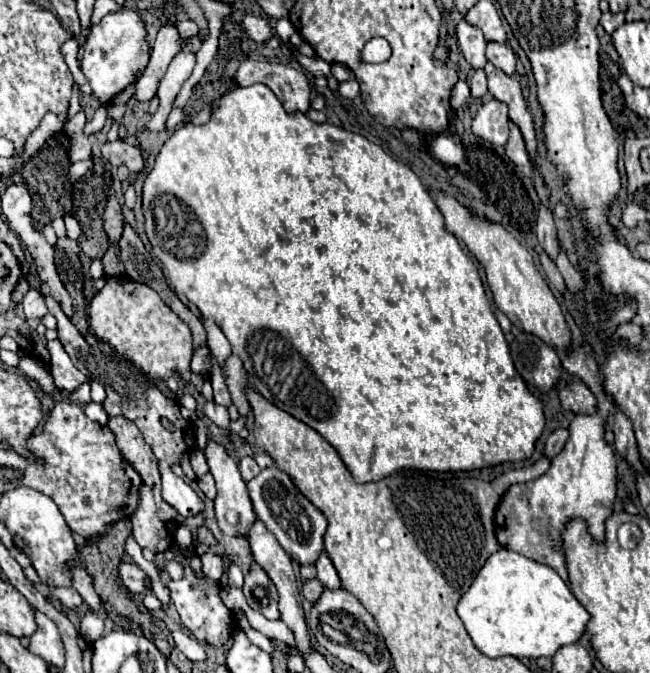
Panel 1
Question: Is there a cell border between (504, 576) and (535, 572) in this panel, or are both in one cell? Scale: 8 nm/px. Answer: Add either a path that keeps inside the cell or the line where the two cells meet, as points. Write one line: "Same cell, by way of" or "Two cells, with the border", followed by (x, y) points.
Same cell, by way of (537, 580)

